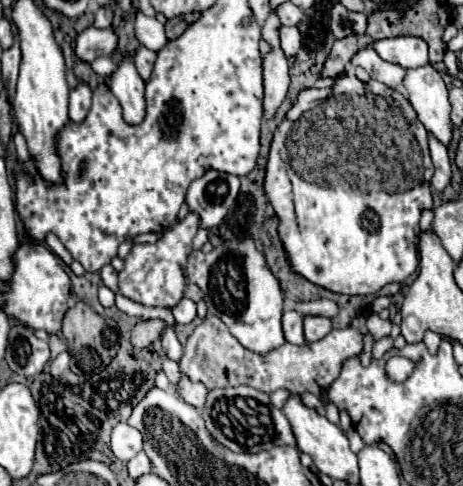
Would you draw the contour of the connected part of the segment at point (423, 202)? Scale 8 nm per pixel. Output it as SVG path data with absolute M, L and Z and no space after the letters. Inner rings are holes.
M354 74L336 80L332 90L328 90L328 96L326 90L314 88L298 92L292 108L286 112L284 122L274 134L264 178L264 194L278 216L278 234L294 272L316 286L348 296L376 294L390 282L404 282L418 268L414 228L418 226L422 210L432 208L432 174L434 168L428 152L426 128L416 118L410 102L400 92L388 88L378 80L370 80L364 84ZM318 92L324 92L324 102L320 102L320 110L314 110L314 98L320 96ZM330 96L334 96L334 100L338 100L338 96L350 96L350 100L348 104L330 106ZM336 112L340 116L324 116ZM290 142L296 142L294 150Z

